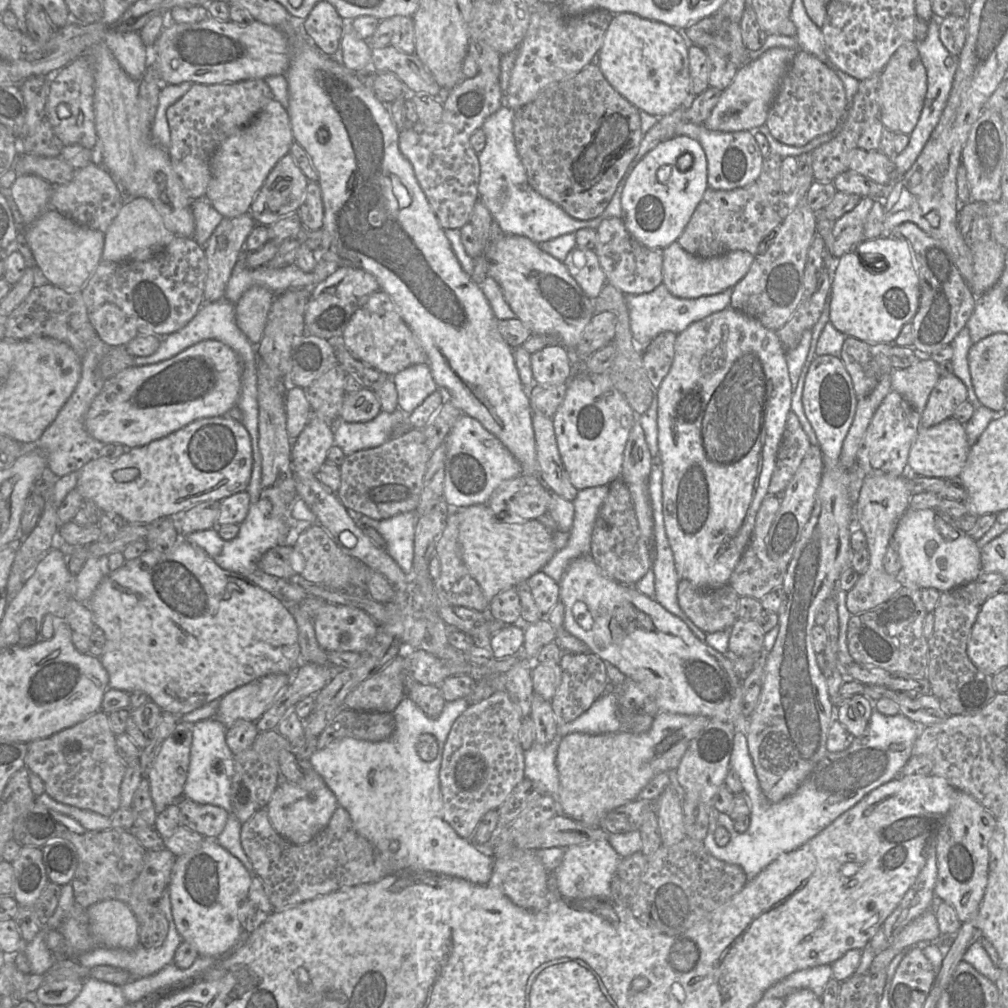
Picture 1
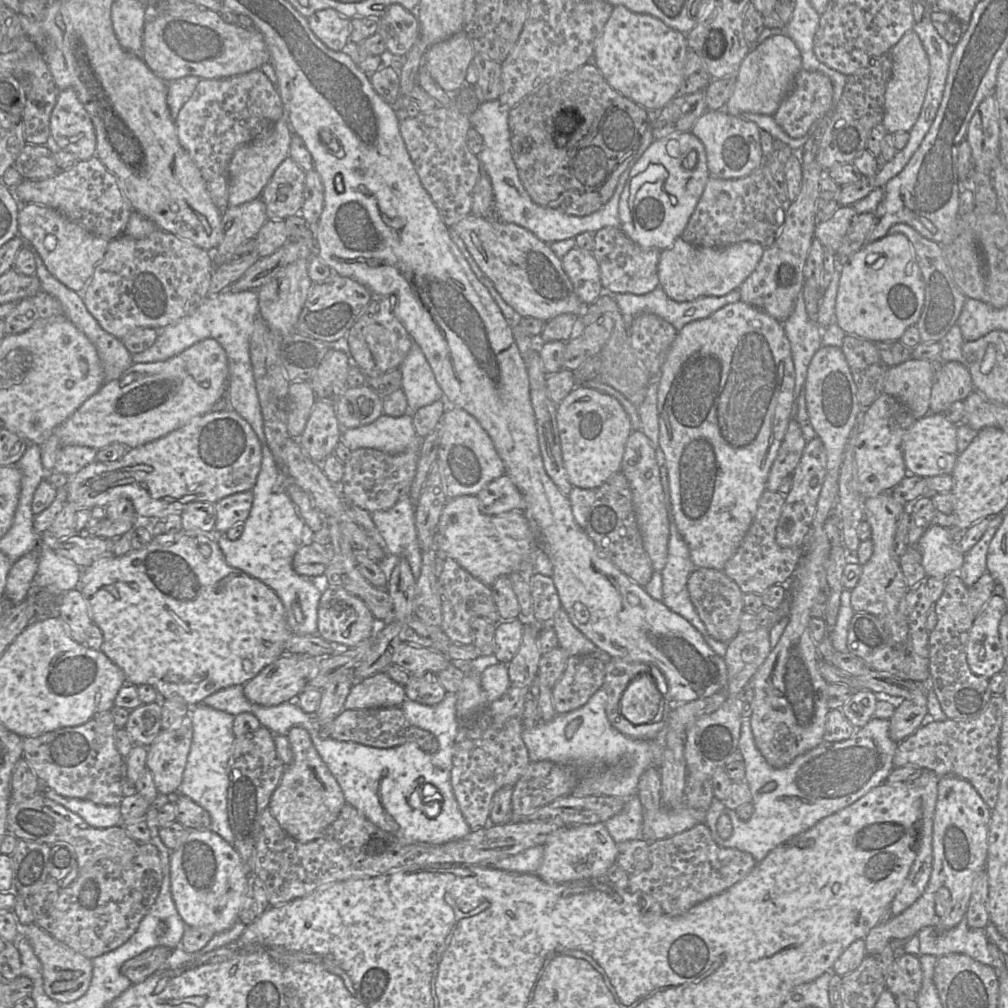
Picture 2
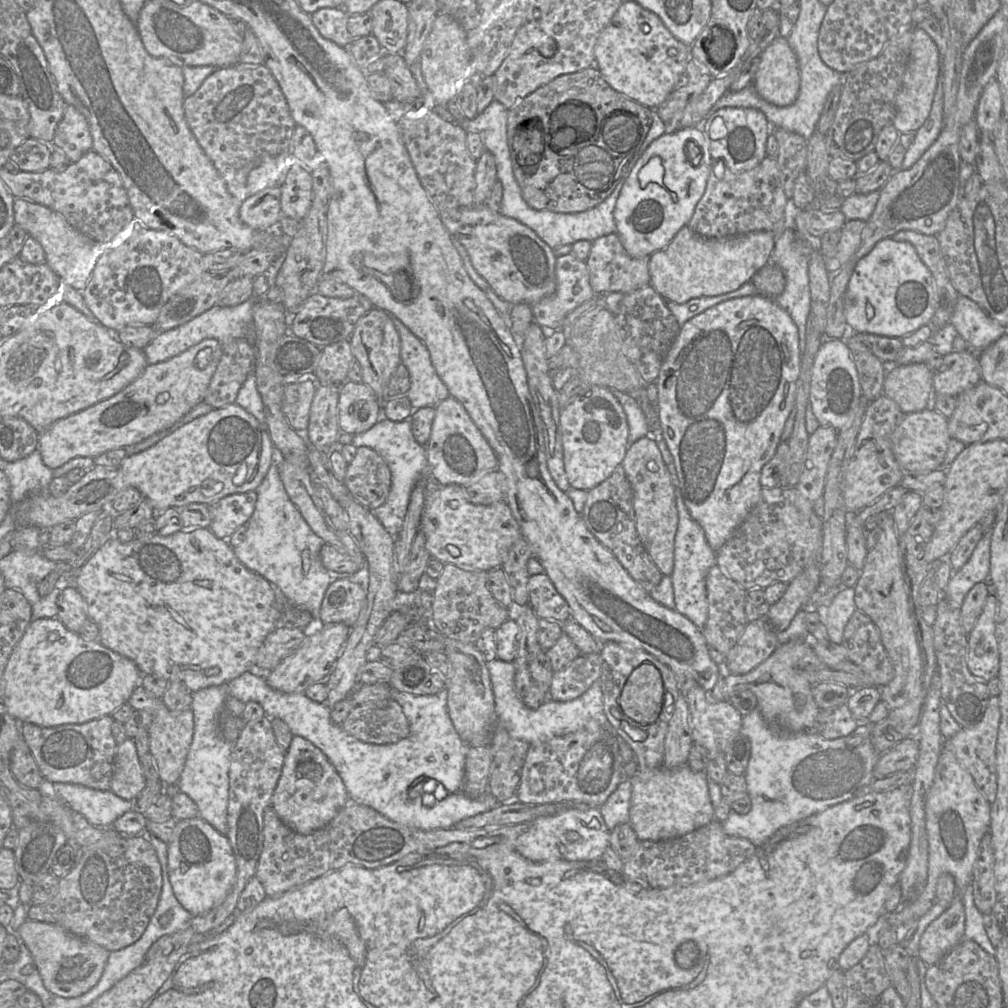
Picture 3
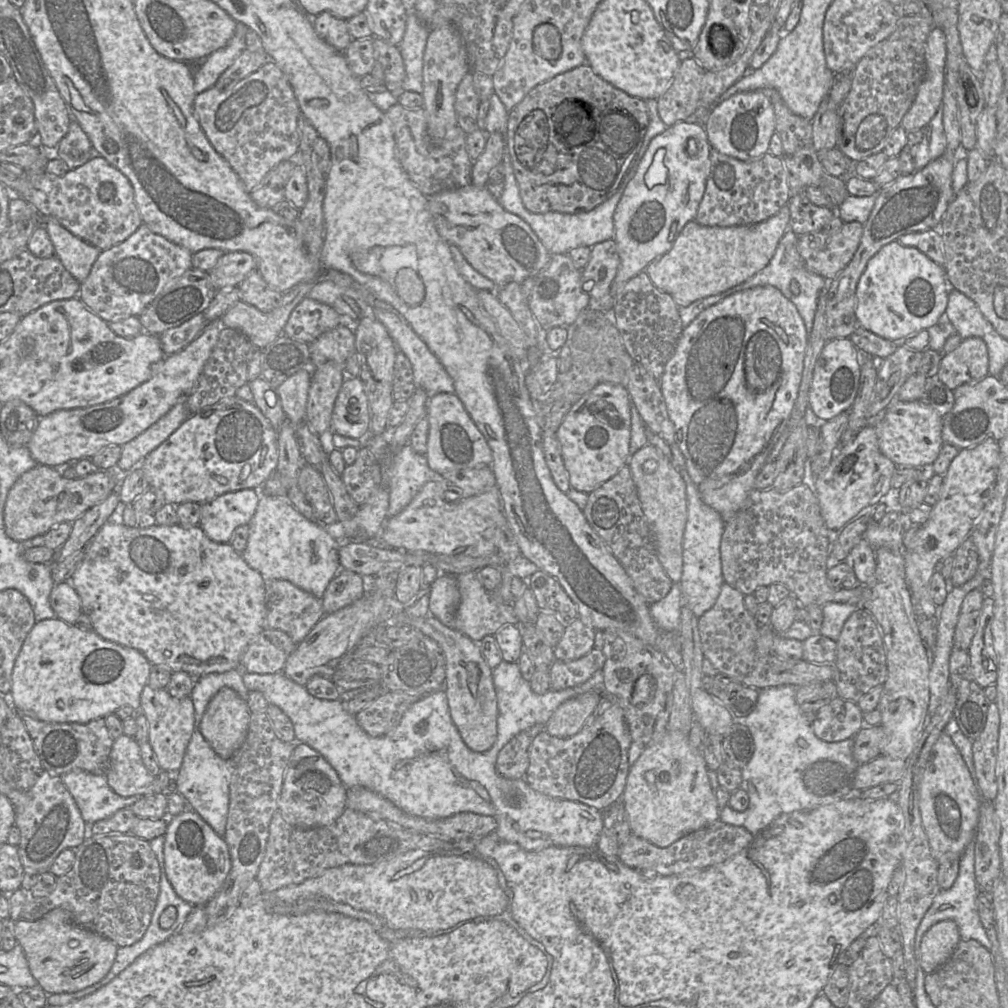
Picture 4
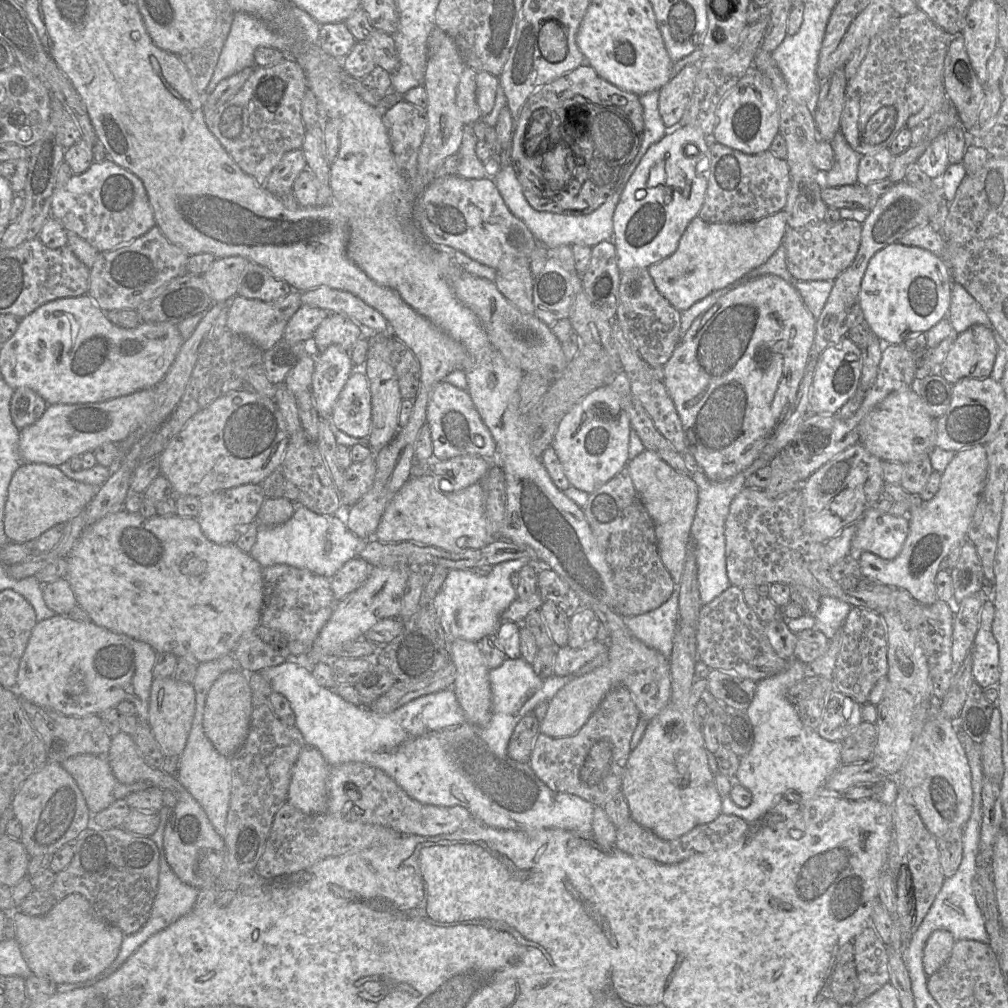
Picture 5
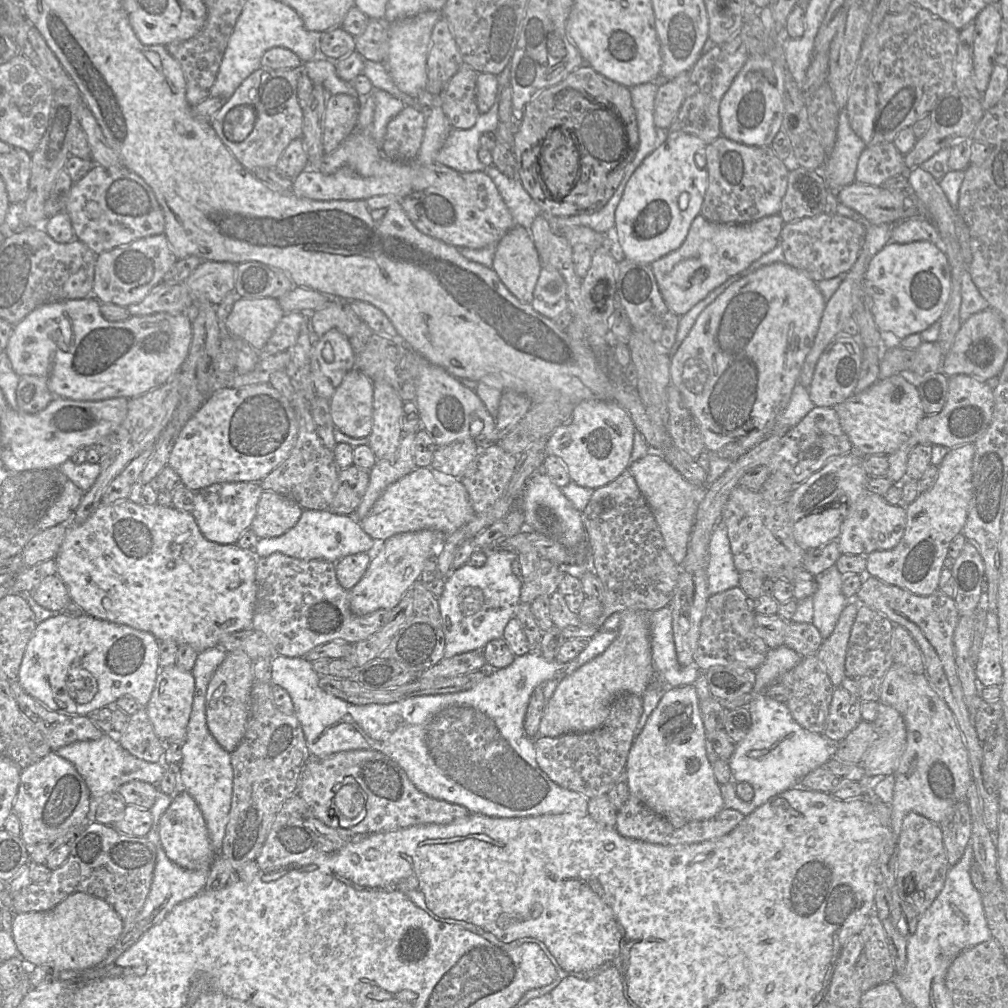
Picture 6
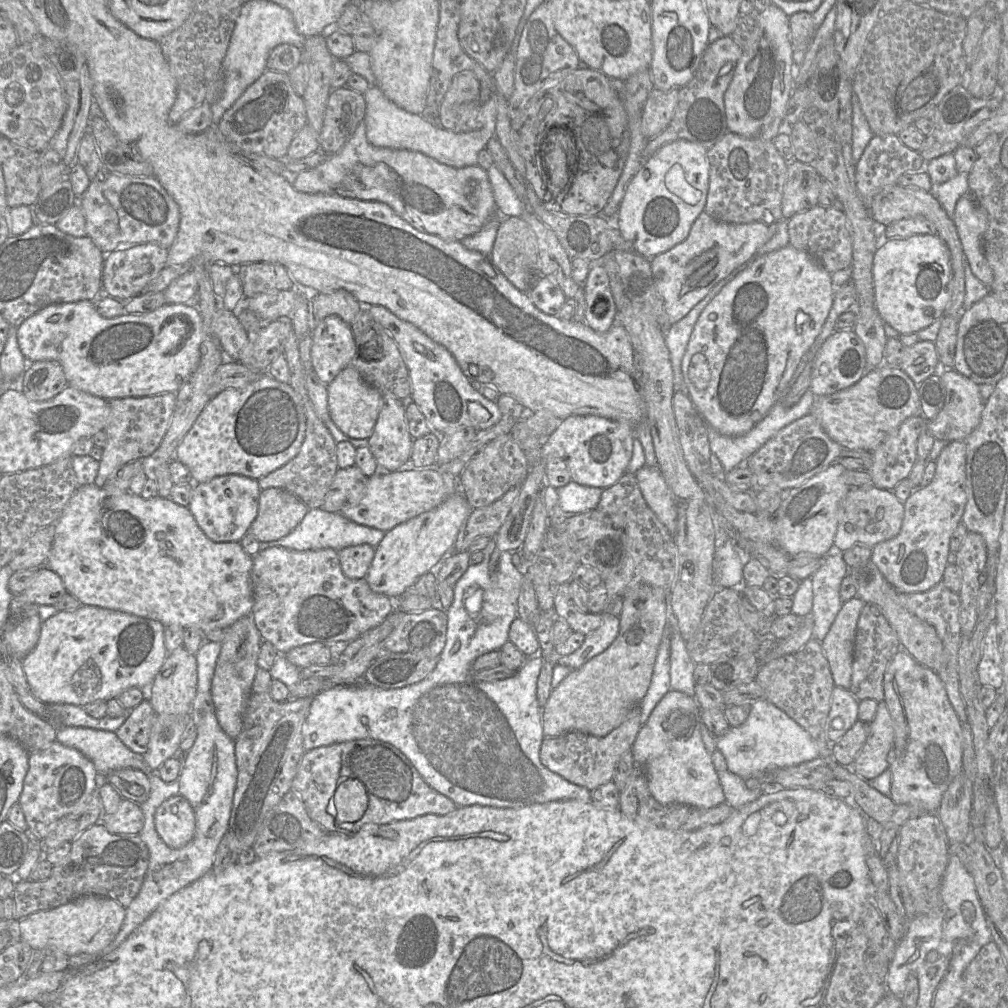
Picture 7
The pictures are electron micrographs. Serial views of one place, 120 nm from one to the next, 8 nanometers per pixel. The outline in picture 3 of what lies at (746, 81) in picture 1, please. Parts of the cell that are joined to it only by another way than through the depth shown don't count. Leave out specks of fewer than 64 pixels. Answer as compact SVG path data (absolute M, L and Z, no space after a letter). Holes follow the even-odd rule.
M778 35L761 52L751 86L762 99L779 107L796 100L800 89L799 64L786 37Z

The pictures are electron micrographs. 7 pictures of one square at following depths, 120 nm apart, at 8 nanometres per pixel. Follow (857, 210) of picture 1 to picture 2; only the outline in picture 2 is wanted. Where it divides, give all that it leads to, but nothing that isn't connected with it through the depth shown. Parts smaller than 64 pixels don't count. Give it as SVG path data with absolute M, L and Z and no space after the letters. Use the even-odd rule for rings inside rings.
M840 206L828 220L816 223L815 238L825 248L836 253L856 215L857 212L853 206Z

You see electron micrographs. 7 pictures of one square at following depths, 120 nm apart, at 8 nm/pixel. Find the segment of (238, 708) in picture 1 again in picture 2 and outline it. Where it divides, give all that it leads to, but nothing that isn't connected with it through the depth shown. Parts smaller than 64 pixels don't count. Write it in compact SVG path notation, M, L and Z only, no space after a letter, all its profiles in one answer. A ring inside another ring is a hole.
M284 654L243 685L245 697L265 707L294 701L318 673L318 658Z

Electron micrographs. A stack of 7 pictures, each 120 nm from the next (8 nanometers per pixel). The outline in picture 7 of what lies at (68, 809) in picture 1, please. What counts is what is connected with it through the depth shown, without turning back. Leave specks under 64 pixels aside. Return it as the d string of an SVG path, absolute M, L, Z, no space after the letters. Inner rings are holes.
M59 726L56 740L62 745L75 748L92 761L98 775L97 790L106 783L109 772L133 768L148 776L155 773L150 770L142 755L126 747L115 732L85 727Z

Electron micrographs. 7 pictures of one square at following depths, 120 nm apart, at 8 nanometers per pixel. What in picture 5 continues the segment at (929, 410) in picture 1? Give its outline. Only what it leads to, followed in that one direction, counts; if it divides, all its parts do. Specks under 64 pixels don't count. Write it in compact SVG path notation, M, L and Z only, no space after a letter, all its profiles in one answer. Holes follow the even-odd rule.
M980 324L972 325L962 333L954 334L952 346L940 365L940 375L950 384L962 378L990 377L997 350L993 330Z

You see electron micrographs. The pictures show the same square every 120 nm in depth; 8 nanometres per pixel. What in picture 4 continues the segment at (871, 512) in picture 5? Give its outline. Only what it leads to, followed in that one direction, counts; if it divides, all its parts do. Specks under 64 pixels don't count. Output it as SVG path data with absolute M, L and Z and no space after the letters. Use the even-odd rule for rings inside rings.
M899 513L899 519L888 527L882 527L878 522L870 520L864 531L864 538L873 549L886 547L892 550L903 550L904 526L909 522L907 514Z

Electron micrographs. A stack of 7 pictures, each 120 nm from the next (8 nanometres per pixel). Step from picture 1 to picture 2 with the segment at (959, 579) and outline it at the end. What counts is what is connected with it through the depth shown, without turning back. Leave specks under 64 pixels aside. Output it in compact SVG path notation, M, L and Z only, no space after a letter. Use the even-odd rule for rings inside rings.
M932 524L921 536L917 547L927 577L946 578L958 572L964 554L956 546L957 537L937 524Z

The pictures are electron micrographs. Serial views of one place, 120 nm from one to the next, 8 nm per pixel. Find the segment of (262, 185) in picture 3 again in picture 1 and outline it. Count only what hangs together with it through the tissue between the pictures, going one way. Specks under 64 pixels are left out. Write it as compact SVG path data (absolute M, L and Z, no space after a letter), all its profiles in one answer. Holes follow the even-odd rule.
M273 98L249 125L228 136L215 150L210 160L211 179L205 199L223 218L234 218L249 213L250 207L270 171L282 157L289 154L293 141L288 112L280 102Z

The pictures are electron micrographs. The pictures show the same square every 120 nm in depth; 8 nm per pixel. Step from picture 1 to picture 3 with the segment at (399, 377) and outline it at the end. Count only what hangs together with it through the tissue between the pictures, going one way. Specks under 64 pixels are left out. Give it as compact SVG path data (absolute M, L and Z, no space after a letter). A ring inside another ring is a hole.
M392 316L401 342L401 363L407 368L410 388L406 393L413 409L436 406L449 395L449 391L436 373L424 343L398 318Z

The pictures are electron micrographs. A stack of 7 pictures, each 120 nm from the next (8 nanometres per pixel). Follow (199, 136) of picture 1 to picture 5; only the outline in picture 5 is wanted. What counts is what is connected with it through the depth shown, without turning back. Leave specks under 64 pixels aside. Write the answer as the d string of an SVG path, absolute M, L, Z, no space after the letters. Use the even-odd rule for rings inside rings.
M291 57L267 67L255 67L239 92L219 107L203 105L206 125L240 169L263 186L273 169L289 151L301 149L306 132L301 108L307 87L303 68Z

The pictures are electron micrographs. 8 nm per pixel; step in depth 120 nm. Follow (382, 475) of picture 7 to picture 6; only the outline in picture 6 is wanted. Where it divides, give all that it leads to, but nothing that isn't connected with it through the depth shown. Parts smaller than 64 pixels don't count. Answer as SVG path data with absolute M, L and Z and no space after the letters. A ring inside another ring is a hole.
M415 467L382 492L370 512L359 521L361 528L377 543L398 533L433 530L449 536L475 515L467 491L459 478L432 467Z

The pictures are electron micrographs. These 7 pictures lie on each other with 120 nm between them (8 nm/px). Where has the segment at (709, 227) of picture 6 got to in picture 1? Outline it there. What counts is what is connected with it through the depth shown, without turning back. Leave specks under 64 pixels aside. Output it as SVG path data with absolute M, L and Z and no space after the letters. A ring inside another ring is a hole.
M673 242L663 249L662 282L669 292L679 298L698 298L733 288L748 272L755 255L745 250L730 251L725 254L703 258L686 252Z

